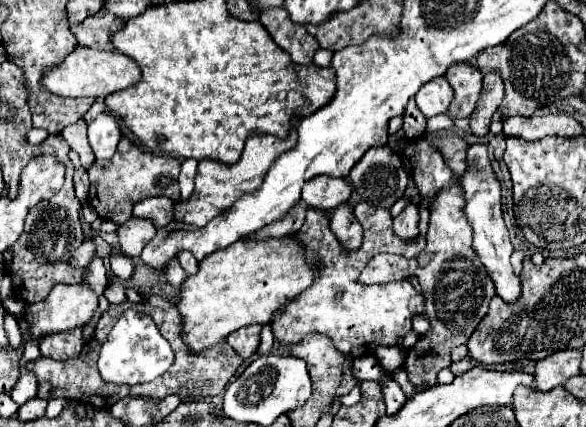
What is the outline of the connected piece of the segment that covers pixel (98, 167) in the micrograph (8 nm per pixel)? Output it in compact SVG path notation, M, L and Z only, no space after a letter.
M121 140L117 152L109 160L95 160L89 168L89 204L103 220L111 220L115 224L123 224L131 218L133 204L149 198L149 196L167 196L171 200L179 200L179 170L181 160L167 154L149 154L139 150L129 140Z

